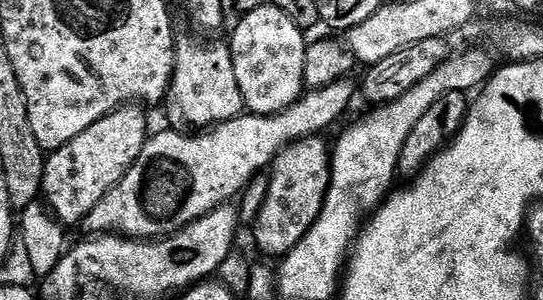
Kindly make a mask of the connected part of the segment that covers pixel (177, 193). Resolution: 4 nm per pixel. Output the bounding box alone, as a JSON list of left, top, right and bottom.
[86,79,357,239]

